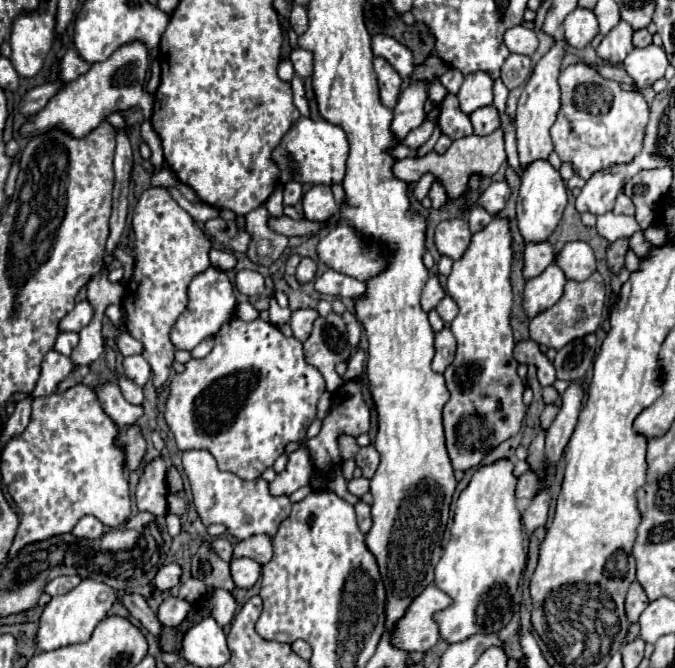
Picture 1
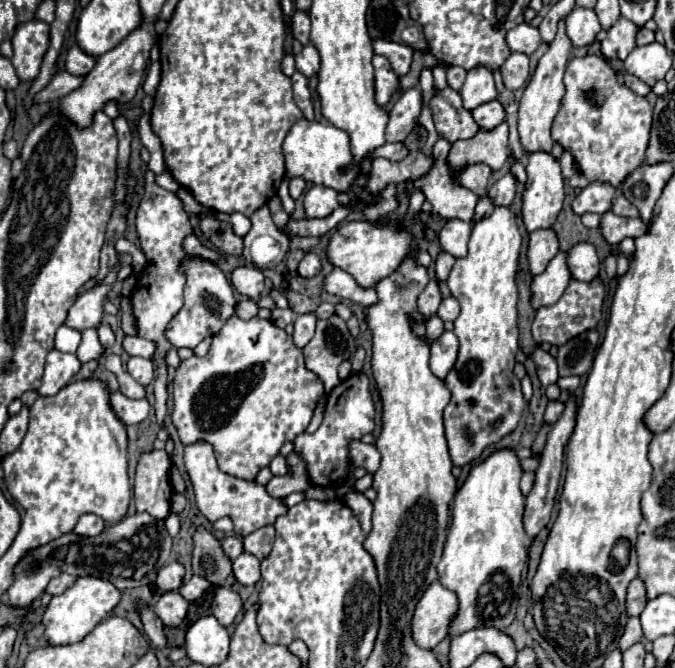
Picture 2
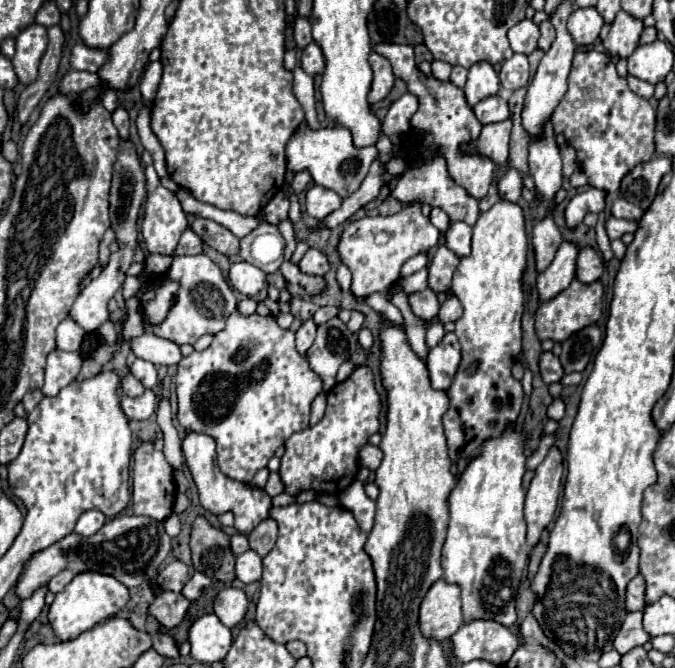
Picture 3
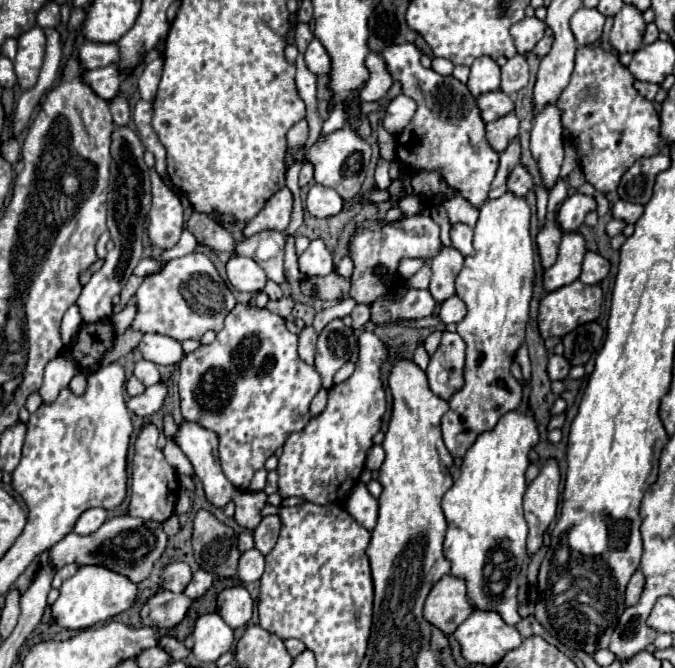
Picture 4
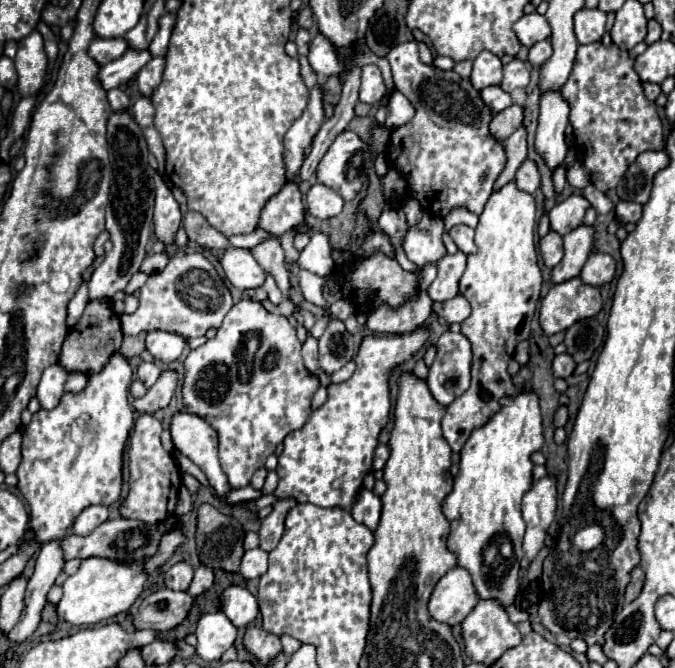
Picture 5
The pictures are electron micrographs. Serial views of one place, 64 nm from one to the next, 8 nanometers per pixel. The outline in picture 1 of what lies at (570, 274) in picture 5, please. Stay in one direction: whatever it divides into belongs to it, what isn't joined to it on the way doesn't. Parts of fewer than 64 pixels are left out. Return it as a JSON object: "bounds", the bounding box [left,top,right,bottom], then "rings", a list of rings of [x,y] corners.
{"bounds":[522,264,566,318],"rings":[[[550,264],[540,276],[528,280],[524,286],[524,302],[522,302],[526,316],[534,318],[536,314],[552,308],[560,300],[564,284],[566,276],[556,264]]]}

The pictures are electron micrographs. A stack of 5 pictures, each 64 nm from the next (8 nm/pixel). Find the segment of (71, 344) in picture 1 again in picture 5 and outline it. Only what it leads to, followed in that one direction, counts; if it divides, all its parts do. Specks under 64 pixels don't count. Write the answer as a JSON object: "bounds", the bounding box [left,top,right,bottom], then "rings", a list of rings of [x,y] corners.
{"bounds":[66,282,88,328],"rings":[[[84,282],[84,284],[80,286],[80,290],[76,292],[76,296],[74,296],[74,298],[70,300],[70,304],[68,304],[68,320],[66,320],[68,328],[72,328],[72,326],[80,320],[84,308],[86,308],[86,300],[88,300],[88,286],[86,286],[86,282]]]}

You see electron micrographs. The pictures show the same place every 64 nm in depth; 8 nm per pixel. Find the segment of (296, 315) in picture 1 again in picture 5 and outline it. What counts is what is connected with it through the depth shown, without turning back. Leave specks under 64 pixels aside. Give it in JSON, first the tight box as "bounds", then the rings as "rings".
{"bounds":[302,332,330,386],"rings":[[[308,332],[308,338],[306,338],[304,344],[302,344],[302,360],[304,360],[304,366],[306,366],[312,374],[316,374],[316,376],[320,378],[322,386],[328,386],[328,384],[330,384],[330,376],[324,374],[324,372],[320,370],[320,366],[318,366],[318,340],[316,340],[310,332]]]}

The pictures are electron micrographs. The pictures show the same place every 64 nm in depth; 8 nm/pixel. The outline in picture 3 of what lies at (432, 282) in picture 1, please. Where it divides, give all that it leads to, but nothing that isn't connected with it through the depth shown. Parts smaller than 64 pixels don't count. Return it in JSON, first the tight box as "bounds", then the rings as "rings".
{"bounds":[408,288,440,322],"rings":[[[432,288],[410,294],[408,302],[412,306],[412,312],[416,316],[420,316],[422,320],[426,320],[426,322],[432,322],[436,318],[436,314],[438,314],[438,308],[440,308],[438,296],[436,296],[436,292],[432,292]]]}

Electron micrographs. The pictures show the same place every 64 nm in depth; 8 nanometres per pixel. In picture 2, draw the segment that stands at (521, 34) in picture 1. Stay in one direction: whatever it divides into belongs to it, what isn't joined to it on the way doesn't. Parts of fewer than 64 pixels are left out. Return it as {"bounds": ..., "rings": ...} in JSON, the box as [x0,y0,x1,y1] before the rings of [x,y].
{"bounds":[506,24,540,54],"rings":[[[520,24],[516,28],[512,28],[506,34],[506,44],[512,52],[522,52],[522,54],[532,54],[538,46],[540,46],[540,32],[536,28],[532,28],[530,24]]]}

